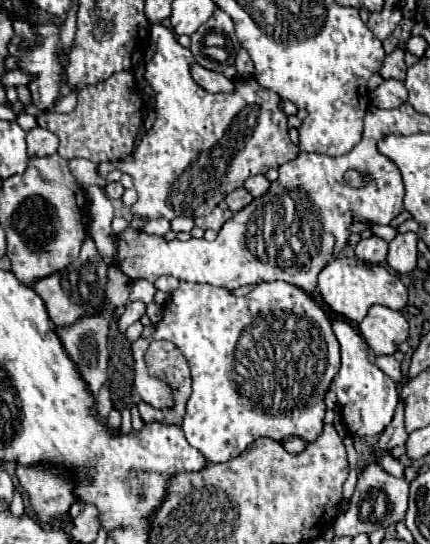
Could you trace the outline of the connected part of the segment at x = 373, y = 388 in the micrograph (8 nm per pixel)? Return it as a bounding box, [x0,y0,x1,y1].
[333,320,399,436]

